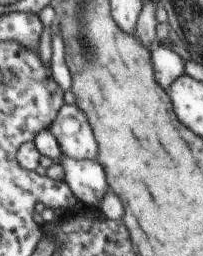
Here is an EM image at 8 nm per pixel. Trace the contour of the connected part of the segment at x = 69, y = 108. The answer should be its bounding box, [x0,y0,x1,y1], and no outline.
[48,104,97,160]

